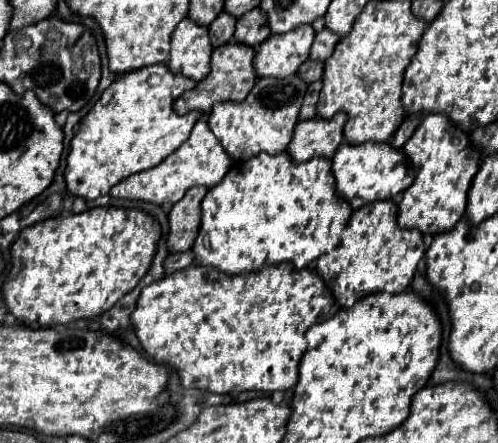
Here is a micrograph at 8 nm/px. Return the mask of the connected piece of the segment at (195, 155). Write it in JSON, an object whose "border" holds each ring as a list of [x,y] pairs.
{"border":[[[199,119],[195,127],[191,129],[191,135],[185,143],[181,143],[179,149],[175,149],[161,165],[145,171],[145,173],[135,173],[133,177],[127,177],[119,185],[113,185],[109,191],[111,197],[117,199],[129,199],[129,201],[147,201],[155,205],[167,205],[167,203],[177,203],[191,187],[203,185],[207,189],[213,189],[229,171],[231,159],[217,141],[217,137],[211,133],[209,125],[205,119]]]}

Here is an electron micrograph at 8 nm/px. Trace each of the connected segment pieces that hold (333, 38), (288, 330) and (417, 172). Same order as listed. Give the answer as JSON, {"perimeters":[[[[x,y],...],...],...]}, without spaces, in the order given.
{"perimeters":[[[[323,29],[321,33],[315,35],[309,59],[313,59],[313,61],[325,61],[333,53],[337,41],[339,41],[339,37],[335,33],[329,33],[329,29]]],[[[191,265],[165,275],[145,287],[131,313],[135,335],[147,355],[175,369],[183,389],[205,389],[211,393],[231,391],[289,391],[297,383],[299,359],[305,353],[305,331],[331,317],[335,301],[313,269],[293,273],[289,265],[263,269],[261,273],[223,275],[213,267]]],[[[425,117],[411,139],[403,145],[403,153],[413,167],[413,183],[401,195],[397,225],[401,229],[419,229],[423,235],[437,235],[451,231],[465,215],[467,191],[479,161],[469,157],[469,139],[459,129],[453,129],[445,117]]]]}

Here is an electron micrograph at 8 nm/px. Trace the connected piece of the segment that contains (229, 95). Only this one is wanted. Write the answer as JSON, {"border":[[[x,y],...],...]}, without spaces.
{"border":[[[227,43],[227,45],[221,45],[221,47],[213,49],[209,75],[203,81],[199,81],[191,91],[187,91],[183,97],[175,99],[173,109],[179,115],[185,115],[189,111],[199,111],[199,113],[207,115],[211,111],[211,107],[219,101],[237,101],[237,103],[243,101],[247,97],[247,93],[251,91],[255,79],[257,79],[255,69],[251,65],[253,55],[255,55],[255,49],[251,49],[247,45],[241,45],[241,43]]]}

